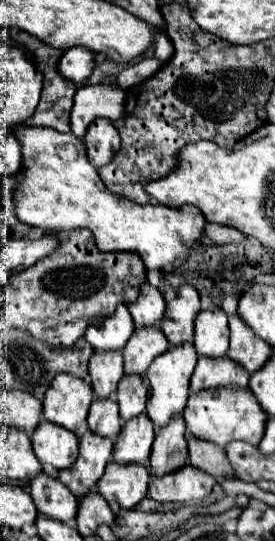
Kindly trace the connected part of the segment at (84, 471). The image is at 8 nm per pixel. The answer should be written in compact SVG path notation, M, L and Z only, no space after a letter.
M86 431L80 439L80 455L76 463L70 469L62 469L58 479L76 495L76 499L84 499L94 491L98 479L104 475L112 449L114 443L110 439Z

